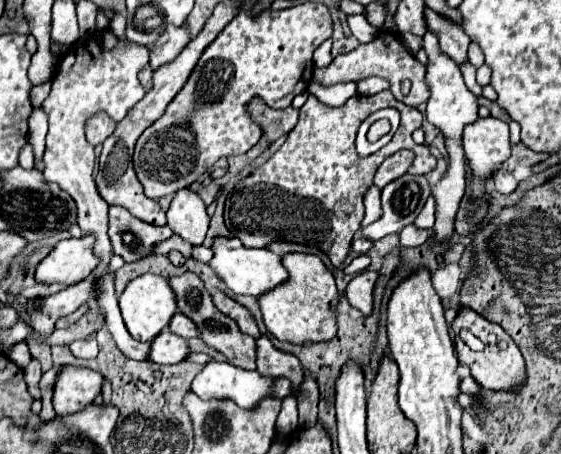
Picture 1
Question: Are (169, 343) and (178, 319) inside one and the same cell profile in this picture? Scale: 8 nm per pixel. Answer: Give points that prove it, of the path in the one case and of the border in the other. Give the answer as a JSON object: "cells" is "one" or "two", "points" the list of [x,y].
{"cells":"two","points":[[168,327],[174,334],[176,334],[176,336],[181,336],[182,338],[184,338],[184,340],[188,341]]}

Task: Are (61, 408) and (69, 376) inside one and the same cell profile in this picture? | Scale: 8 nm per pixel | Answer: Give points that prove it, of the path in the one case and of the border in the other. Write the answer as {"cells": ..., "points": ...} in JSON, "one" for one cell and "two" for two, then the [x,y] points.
{"cells":"one","points":[[66,392]]}

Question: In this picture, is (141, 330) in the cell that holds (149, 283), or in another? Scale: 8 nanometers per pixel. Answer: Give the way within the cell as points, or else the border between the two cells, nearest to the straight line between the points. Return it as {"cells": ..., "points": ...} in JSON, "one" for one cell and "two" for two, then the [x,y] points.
{"cells":"one","points":[[141,307]]}

